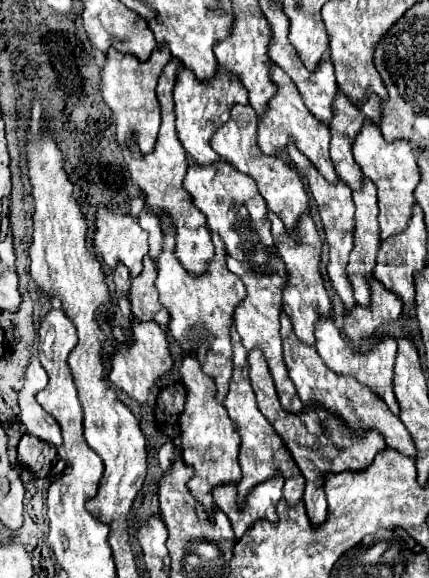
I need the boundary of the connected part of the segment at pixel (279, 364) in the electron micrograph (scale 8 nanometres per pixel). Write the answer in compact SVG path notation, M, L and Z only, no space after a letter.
M230 256L226 258L226 262L228 262L228 268L246 284L246 290L248 290L246 300L242 300L240 306L236 308L236 312L234 312L234 324L236 324L240 338L242 338L242 344L244 344L246 350L258 348L264 354L264 358L270 366L276 390L278 390L280 404L284 406L284 410L290 412L290 414L300 412L304 408L304 404L300 402L300 398L294 390L294 384L288 376L288 370L286 370L284 358L282 358L280 312L282 312L282 292L284 292L284 286L286 286L286 280L288 280L288 272L284 268L284 262L276 260L276 272L272 272L272 276L260 276L260 272L252 272L252 268L244 268L244 264L240 264L238 260L232 260Z

